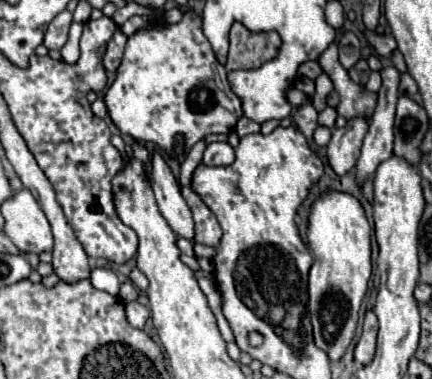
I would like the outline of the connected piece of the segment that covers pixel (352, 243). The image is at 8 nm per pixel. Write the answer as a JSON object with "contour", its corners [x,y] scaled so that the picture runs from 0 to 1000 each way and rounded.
{"contour":[[[759,504],[736,520],[718,562],[713,646],[727,668],[727,694],[713,726],[713,815],[727,868],[727,905],[764,942],[769,958],[778,958],[819,894],[829,821],[861,720],[856,594],[833,530],[782,504]]]}

